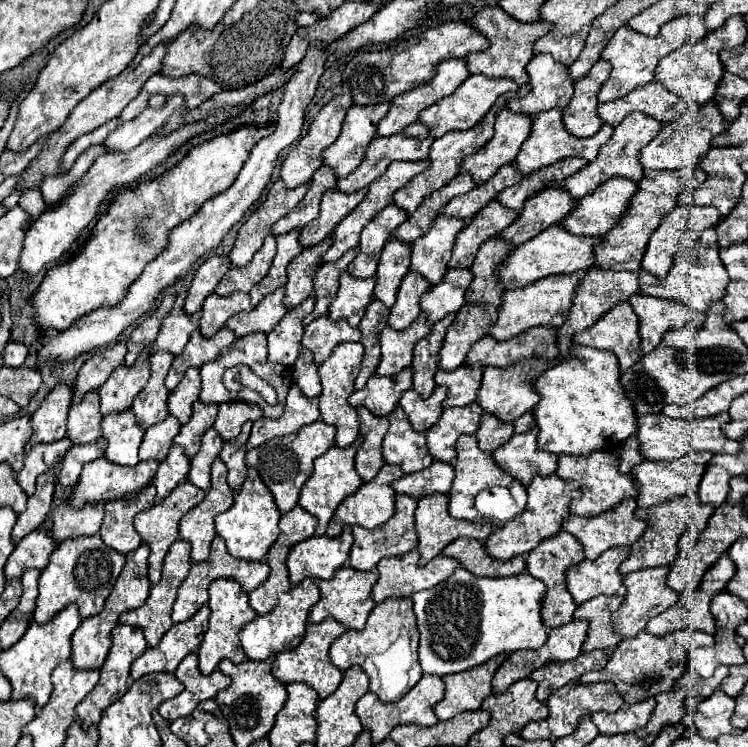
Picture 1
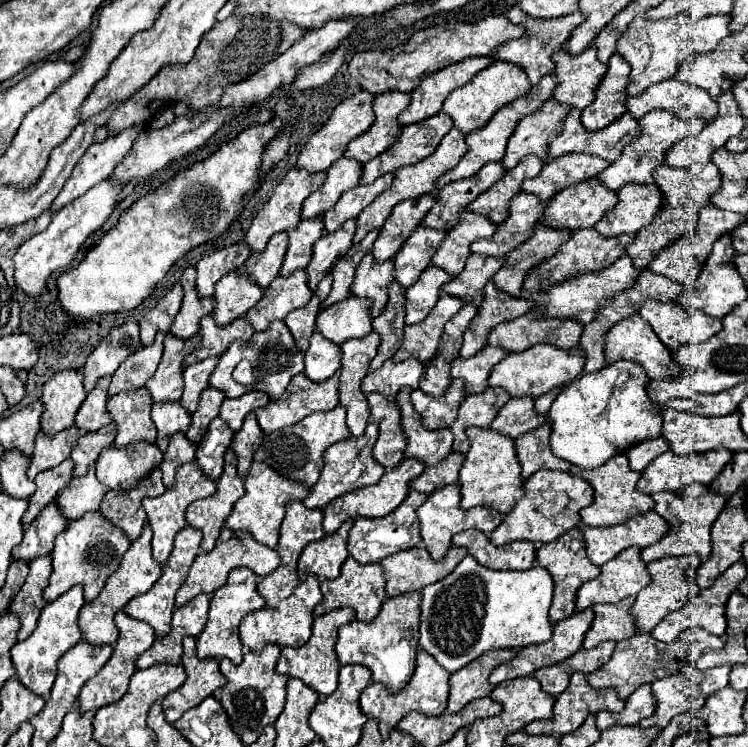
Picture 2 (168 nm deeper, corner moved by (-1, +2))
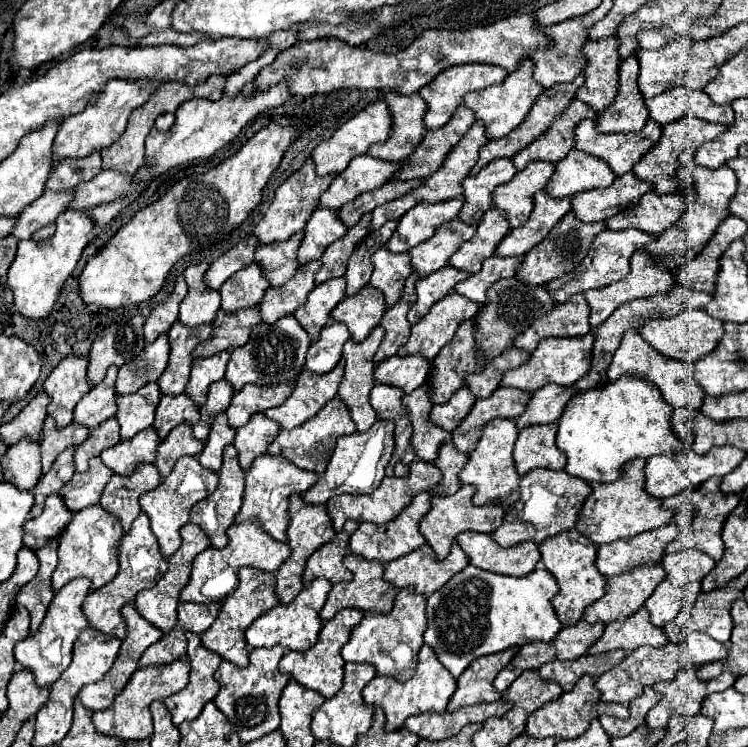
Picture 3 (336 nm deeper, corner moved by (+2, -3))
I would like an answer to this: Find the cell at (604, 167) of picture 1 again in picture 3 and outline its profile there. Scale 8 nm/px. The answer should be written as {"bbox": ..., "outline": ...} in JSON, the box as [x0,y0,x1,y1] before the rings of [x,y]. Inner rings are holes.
{"bbox":[633,117,727,195],"outline":[[[685,117],[685,119],[677,119],[669,125],[663,127],[663,135],[659,139],[659,143],[633,167],[633,173],[639,177],[639,179],[645,179],[649,183],[655,185],[655,191],[659,195],[669,195],[669,193],[675,193],[679,189],[679,183],[675,179],[677,175],[677,169],[681,167],[681,161],[679,161],[679,155],[683,151],[697,151],[703,143],[707,141],[713,141],[717,139],[719,135],[723,135],[727,131],[725,125],[715,125],[715,123],[705,123],[703,119],[693,119],[693,117]]]}

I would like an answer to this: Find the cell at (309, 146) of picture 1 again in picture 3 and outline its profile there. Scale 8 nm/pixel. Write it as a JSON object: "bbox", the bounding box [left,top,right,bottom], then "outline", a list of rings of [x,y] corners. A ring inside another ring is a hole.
{"bbox":[313,99,391,175],"outline":[[[381,99],[381,101],[375,101],[371,105],[365,107],[365,111],[361,111],[359,115],[351,117],[345,125],[341,125],[333,135],[331,139],[323,141],[321,145],[315,147],[313,151],[313,161],[317,165],[317,173],[319,175],[325,175],[325,173],[341,173],[349,161],[357,155],[365,155],[369,151],[371,145],[375,143],[385,143],[389,139],[389,133],[391,133],[391,113],[389,113],[389,107],[387,103]]]}

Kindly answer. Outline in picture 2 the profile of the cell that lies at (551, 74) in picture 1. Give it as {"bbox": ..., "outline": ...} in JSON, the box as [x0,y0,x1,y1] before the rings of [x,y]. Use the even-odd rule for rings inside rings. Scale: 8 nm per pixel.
{"bbox":[552,50,606,108],"outline":[[[584,50],[580,56],[570,56],[568,52],[552,54],[554,70],[552,76],[556,78],[556,88],[552,98],[558,104],[586,108],[594,98],[594,86],[598,86],[606,66],[600,64],[596,58],[596,50]]]}

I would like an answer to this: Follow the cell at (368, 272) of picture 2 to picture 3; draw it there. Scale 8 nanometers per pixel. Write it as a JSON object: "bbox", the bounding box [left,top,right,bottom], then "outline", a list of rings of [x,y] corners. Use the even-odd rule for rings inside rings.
{"bbox":[369,247,413,307],"outline":[[[379,247],[373,255],[373,265],[375,271],[369,285],[385,295],[387,307],[393,307],[401,297],[405,279],[413,271],[409,253],[399,255],[399,253],[391,253],[387,247]]]}

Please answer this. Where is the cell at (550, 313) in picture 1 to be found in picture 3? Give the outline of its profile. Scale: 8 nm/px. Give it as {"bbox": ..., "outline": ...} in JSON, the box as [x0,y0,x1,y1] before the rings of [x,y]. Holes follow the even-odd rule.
{"bbox":[585,251,677,327],"outline":[[[637,251],[637,255],[633,255],[631,259],[631,271],[625,279],[621,279],[621,283],[613,283],[609,287],[603,289],[593,289],[585,293],[585,299],[591,307],[591,317],[589,323],[591,327],[599,327],[619,305],[633,301],[633,299],[645,299],[645,297],[653,297],[653,295],[665,295],[669,293],[677,283],[677,275],[673,271],[669,271],[669,267],[657,263],[657,259],[653,255],[649,255],[647,251]]]}

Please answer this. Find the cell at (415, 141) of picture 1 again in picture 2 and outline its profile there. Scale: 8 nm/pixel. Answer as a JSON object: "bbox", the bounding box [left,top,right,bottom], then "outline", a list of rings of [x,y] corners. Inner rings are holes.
{"bbox":[358,112,452,184],"outline":[[[438,112],[434,118],[426,118],[424,122],[416,122],[416,124],[404,126],[400,136],[396,138],[396,142],[388,150],[384,150],[382,154],[378,154],[376,158],[372,158],[370,162],[364,164],[358,184],[372,184],[378,176],[382,176],[386,172],[396,172],[396,168],[400,168],[400,166],[424,160],[426,156],[430,156],[438,148],[440,140],[450,132],[450,128],[452,128],[452,120],[444,112]]]}

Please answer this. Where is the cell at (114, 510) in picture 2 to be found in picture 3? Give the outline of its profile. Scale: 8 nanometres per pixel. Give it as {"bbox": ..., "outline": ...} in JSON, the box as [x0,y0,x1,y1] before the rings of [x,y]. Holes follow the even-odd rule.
{"bbox":[101,463,161,531],"outline":[[[143,463],[133,471],[133,475],[113,475],[111,481],[107,483],[103,497],[101,497],[101,507],[107,509],[111,515],[117,515],[123,529],[129,531],[131,523],[137,519],[141,513],[139,507],[139,495],[143,491],[149,491],[161,483],[161,475],[155,465]]]}

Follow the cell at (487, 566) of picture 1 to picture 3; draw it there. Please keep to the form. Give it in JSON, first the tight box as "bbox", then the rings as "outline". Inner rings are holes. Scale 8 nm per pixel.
{"bbox":[457,531,539,575],"outline":[[[465,531],[457,535],[457,543],[469,555],[471,563],[479,569],[501,575],[527,575],[539,563],[539,549],[535,543],[525,541],[517,547],[501,547],[493,543],[491,535]]]}

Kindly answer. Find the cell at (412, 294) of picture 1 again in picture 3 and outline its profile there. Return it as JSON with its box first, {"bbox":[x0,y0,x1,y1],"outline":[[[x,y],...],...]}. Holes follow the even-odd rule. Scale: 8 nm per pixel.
{"bbox":[409,265,471,323],"outline":[[[447,265],[435,273],[431,273],[429,277],[423,277],[417,283],[417,301],[409,309],[409,323],[417,323],[431,309],[431,305],[435,305],[447,293],[451,293],[453,287],[459,281],[467,279],[469,275],[471,275],[469,271],[461,271],[461,269]]]}

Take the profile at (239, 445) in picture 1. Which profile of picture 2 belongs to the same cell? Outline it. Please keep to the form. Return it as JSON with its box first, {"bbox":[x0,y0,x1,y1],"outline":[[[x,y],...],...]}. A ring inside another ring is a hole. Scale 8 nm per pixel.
{"bbox":[230,412,262,478],"outline":[[[252,412],[244,420],[240,432],[236,432],[232,442],[230,442],[230,448],[238,456],[238,476],[240,478],[246,478],[246,474],[250,470],[250,464],[252,464],[252,454],[256,452],[260,442],[262,442],[262,430],[260,430],[260,426],[256,422],[256,416]]]}

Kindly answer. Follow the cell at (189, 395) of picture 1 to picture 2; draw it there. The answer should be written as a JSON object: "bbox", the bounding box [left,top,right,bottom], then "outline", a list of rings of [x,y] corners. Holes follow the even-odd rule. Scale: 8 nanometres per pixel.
{"bbox":[180,358,218,414],"outline":[[[206,358],[204,362],[196,362],[192,366],[188,366],[188,370],[184,370],[184,394],[180,404],[192,414],[198,406],[198,398],[200,392],[204,388],[208,388],[208,378],[216,366],[218,358]]]}

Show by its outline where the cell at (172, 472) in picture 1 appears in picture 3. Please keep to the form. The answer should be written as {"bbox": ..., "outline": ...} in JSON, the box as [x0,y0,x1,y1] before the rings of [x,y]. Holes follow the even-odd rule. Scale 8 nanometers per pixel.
{"bbox":[155,423,205,477],"outline":[[[181,423],[159,445],[155,467],[159,469],[161,477],[167,477],[173,471],[173,467],[175,467],[179,457],[183,457],[183,455],[199,455],[203,445],[205,445],[205,441],[197,441],[193,437],[191,425],[189,423]]]}

